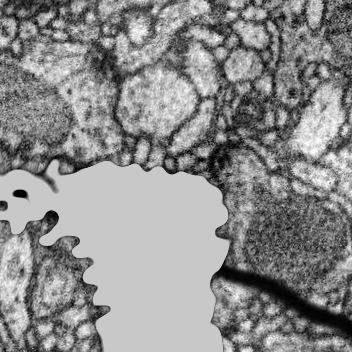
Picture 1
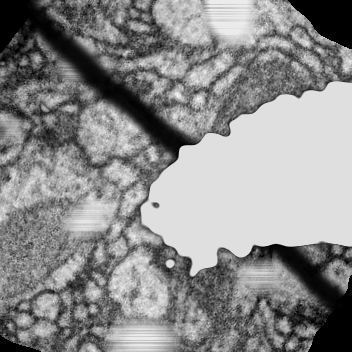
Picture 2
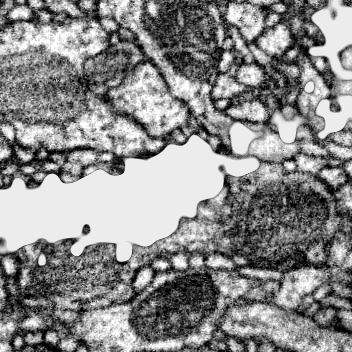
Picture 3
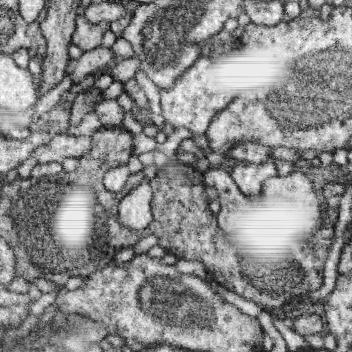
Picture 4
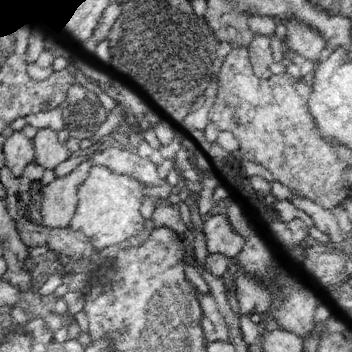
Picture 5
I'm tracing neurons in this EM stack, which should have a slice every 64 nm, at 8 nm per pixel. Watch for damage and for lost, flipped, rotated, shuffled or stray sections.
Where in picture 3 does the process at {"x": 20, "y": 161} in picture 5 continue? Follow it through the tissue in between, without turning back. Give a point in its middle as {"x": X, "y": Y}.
{"x": 276, "y": 41}

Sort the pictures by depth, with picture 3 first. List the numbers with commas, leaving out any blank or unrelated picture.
3, 4, 2, 1, 5

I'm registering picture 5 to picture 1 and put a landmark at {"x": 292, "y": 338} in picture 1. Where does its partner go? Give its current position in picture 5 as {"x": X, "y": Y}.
{"x": 288, "y": 20}

